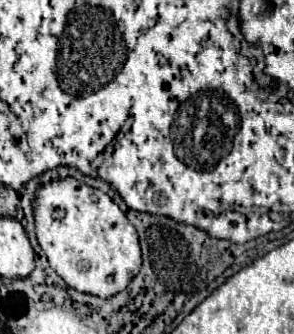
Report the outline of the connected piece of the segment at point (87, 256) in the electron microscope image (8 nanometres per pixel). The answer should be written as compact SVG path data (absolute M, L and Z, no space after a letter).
M72 177L52 181L38 191L34 217L36 237L50 267L70 289L110 299L122 293L140 273L142 257L138 233L106 193L78 183Z

